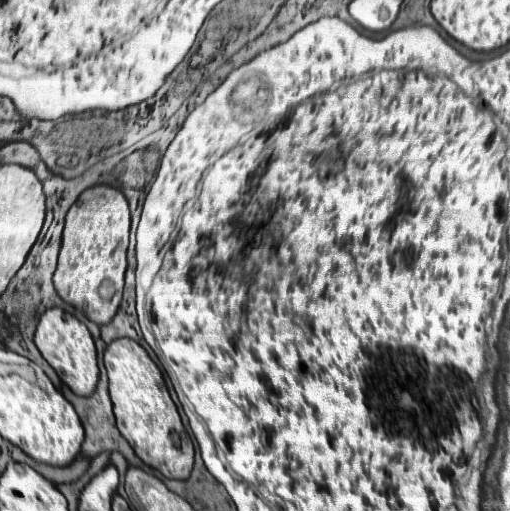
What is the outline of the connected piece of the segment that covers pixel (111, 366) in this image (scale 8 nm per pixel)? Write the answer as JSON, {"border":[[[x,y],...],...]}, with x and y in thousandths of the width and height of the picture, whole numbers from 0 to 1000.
{"border":[[[225,663],[206,683],[214,734],[214,773],[237,851],[253,863],[269,894],[316,922],[327,937],[371,937],[378,918],[378,867],[355,828],[351,804],[327,765],[324,742],[288,687],[257,663]]]}

